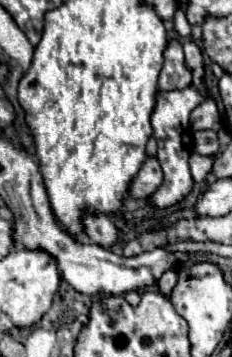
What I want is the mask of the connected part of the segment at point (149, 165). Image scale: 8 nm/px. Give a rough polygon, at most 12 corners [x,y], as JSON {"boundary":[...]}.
{"boundary":[[148,157],[130,195],[150,197],[162,183],[158,159]]}

